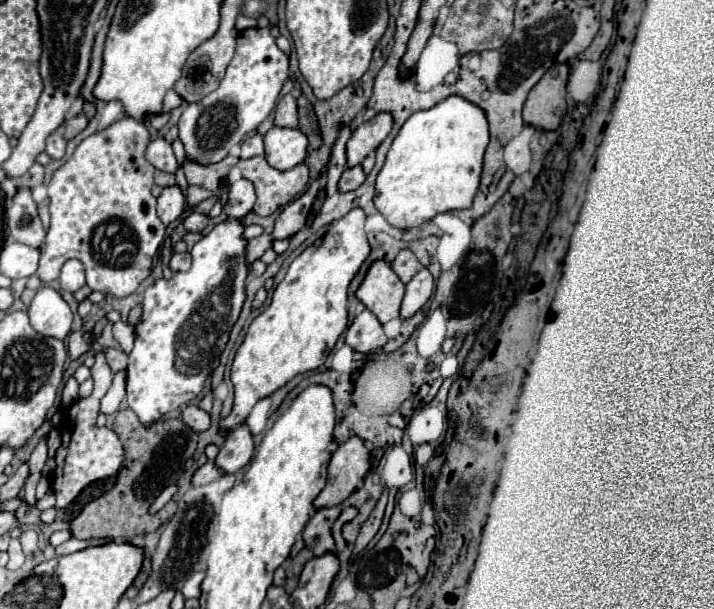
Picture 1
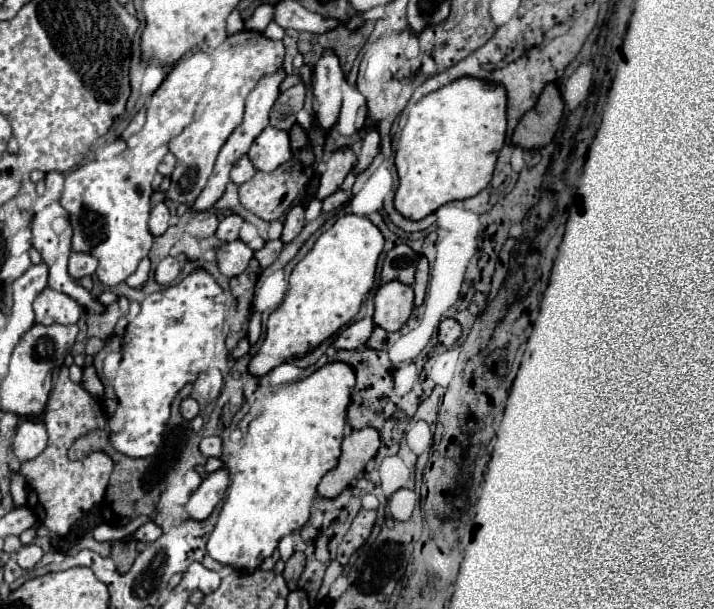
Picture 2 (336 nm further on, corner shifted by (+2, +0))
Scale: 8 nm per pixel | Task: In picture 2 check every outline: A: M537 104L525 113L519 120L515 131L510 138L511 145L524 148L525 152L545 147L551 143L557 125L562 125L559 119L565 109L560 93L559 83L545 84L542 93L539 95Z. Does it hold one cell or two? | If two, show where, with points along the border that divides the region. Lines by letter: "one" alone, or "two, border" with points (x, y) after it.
A: one

